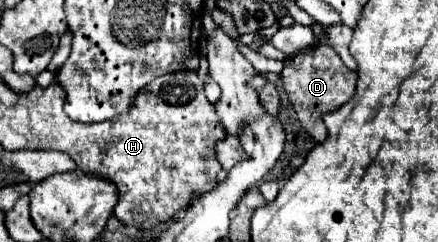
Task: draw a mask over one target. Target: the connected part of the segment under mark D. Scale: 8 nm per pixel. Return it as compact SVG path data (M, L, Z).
M335 24L335 28L325 28L325 32L327 32L327 44L331 48L313 46L297 56L291 56L285 60L285 68L281 72L283 88L297 112L299 122L303 124L307 134L319 144L327 138L327 128L323 124L323 116L327 112L341 108L345 102L349 102L351 96L355 94L355 86L357 86L357 72L353 72L353 70L357 70L357 62L349 52L349 42L351 42L351 34L353 34L351 28L347 28L345 24Z

